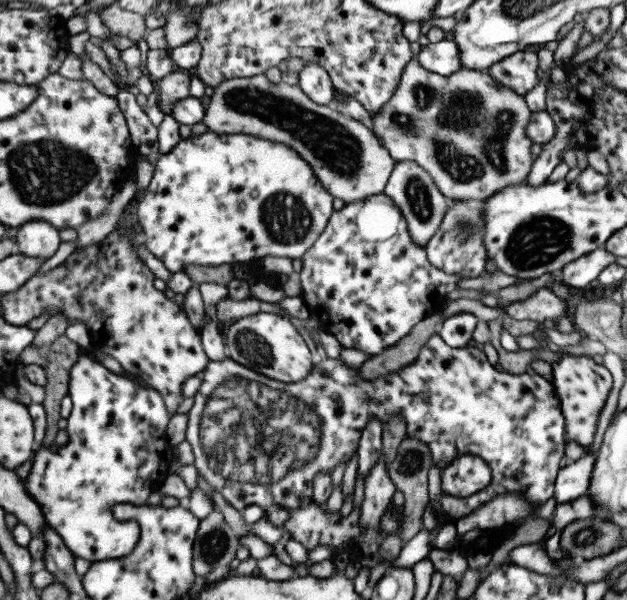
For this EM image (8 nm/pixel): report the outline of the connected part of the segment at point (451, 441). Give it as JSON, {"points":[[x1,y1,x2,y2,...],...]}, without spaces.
{"points":[[431,334,421,346,416,359,398,371,390,371,384,375,380,375,375,379,362,379,356,371,358,367,347,367,340,359,325,358,319,361,318,364,312,364,309,373,299,381,293,383,283,383,264,377,264,375,255,373,239,363,235,363,232,359,225,358,221,361,208,360,208,364,202,369,199,374,201,383,199,389,193,395,193,405,189,409,186,416,185,441,191,446,193,452,193,465,202,479,213,490,217,490,223,499,234,507,240,513,247,505,258,505,263,511,267,511,273,505,282,506,287,509,303,507,311,502,313,479,318,473,327,473,331,475,331,471,335,465,339,463,347,463,353,454,357,455,357,443,361,437,361,431,365,429,364,423,369,423,369,419,377,419,381,425,385,425,391,416,403,415,403,425,405,425,405,436,411,439,417,439,421,443,427,445,431,455,431,463,437,464,439,467,439,475,441,470,455,457,459,455,475,455,479,459,483,459,485,464,489,466,491,473,491,482,487,488,474,495,464,498,451,497,441,493,439,498,441,510,443,514,444,524,454,524,460,517,465,517,486,501,489,501,495,495,507,495,507,493,519,493,531,505,533,509,537,509,545,503,547,499,552,497,554,480,556,472,559,471,559,460,564,457,563,434,563,416,561,415,561,404,554,392,553,384,549,378,535,374,533,371,526,371,519,375,511,375,509,373,495,370,494,366,487,362,485,354,483,354,480,346,465,346,460,348,449,347,437,334]]}

